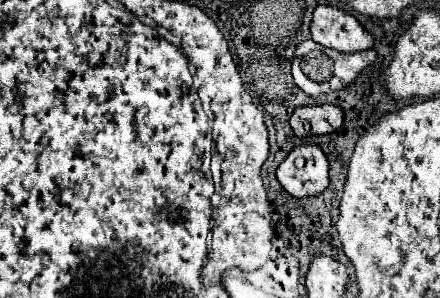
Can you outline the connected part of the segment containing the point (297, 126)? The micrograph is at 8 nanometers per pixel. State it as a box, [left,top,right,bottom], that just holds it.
[291,104,343,136]

